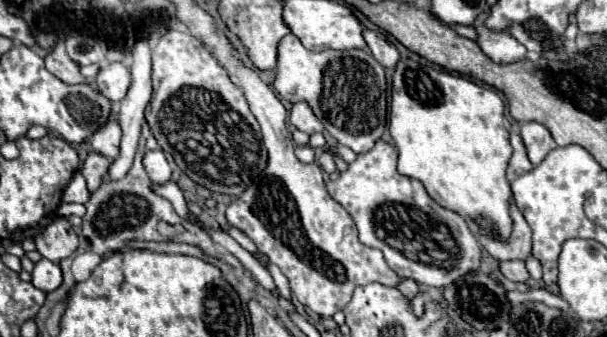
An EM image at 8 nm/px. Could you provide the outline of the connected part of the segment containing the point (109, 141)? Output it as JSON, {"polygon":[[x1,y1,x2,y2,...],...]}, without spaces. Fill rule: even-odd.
{"polygon":[[108,121,100,131,96,131,96,135,92,135,90,145,94,147,94,151,98,151,104,157,108,157,110,161,114,161,118,155,120,137,122,137,122,131,120,131,118,121]]}

